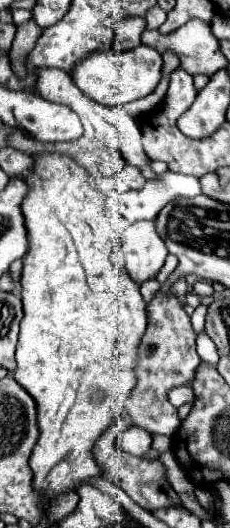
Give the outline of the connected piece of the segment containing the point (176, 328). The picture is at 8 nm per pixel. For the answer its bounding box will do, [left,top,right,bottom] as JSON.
[125,293,201,437]

